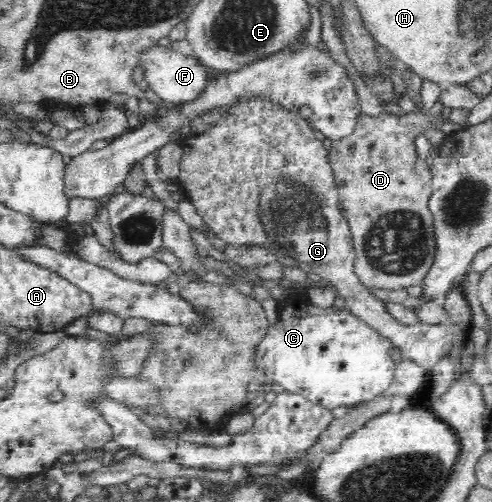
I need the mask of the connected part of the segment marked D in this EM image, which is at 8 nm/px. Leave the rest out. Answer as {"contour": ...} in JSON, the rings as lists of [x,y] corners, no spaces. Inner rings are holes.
{"contour":[[[416,105],[414,110],[404,115],[382,110],[378,116],[368,116],[360,111],[353,131],[344,138],[331,141],[327,146],[339,196],[338,208],[347,220],[355,252],[354,272],[368,288],[388,291],[406,289],[422,283],[433,265],[437,242],[434,215],[429,209],[433,191],[431,167],[418,158],[414,142],[424,130],[438,128],[436,122],[450,120],[451,108],[441,107],[440,110],[441,115]]]}

